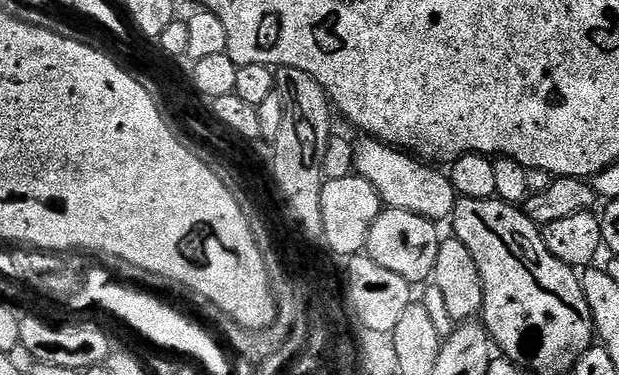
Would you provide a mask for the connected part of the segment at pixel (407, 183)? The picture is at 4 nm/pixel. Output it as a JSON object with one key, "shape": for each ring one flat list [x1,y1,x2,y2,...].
{"shape":[[360,137,360,140,355,140,354,161,355,174,374,185,384,207,406,209,410,213,418,213,433,221,451,220,458,196,451,178,445,172,443,175,432,168,435,166,421,161,415,154,371,137]]}

